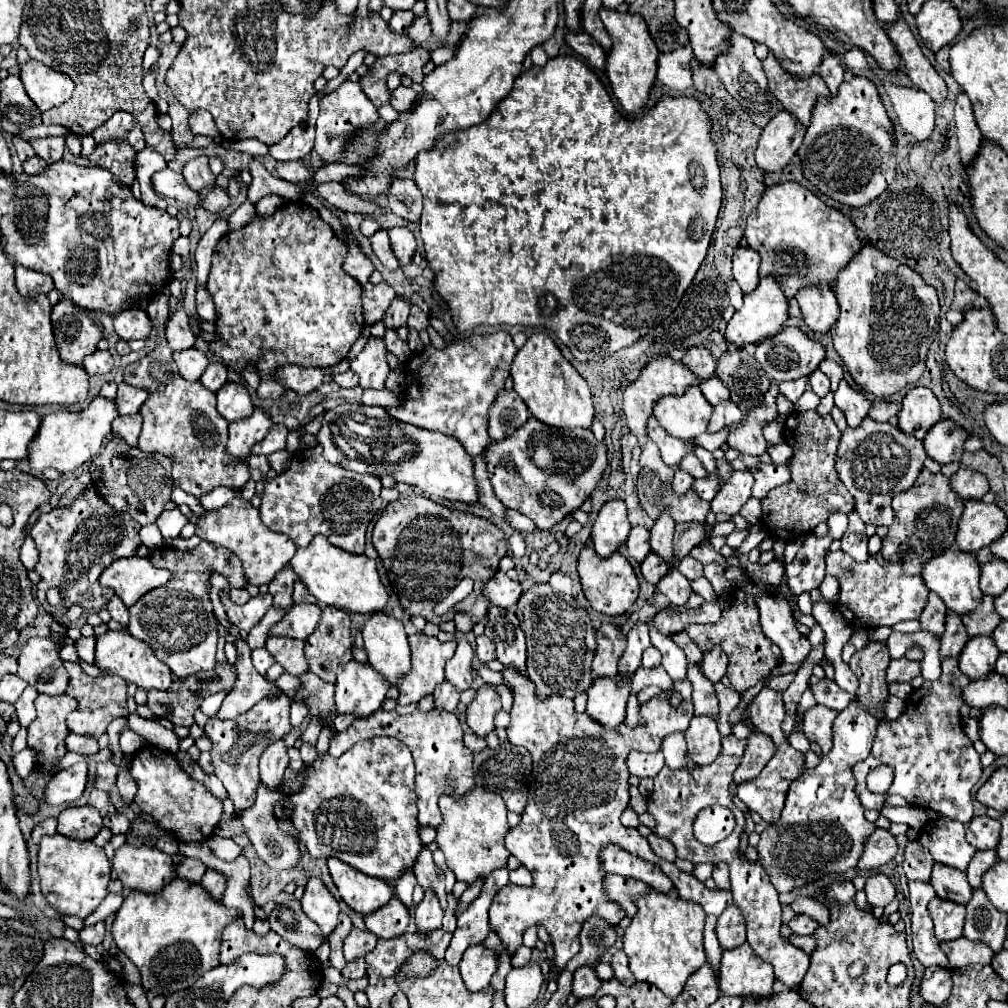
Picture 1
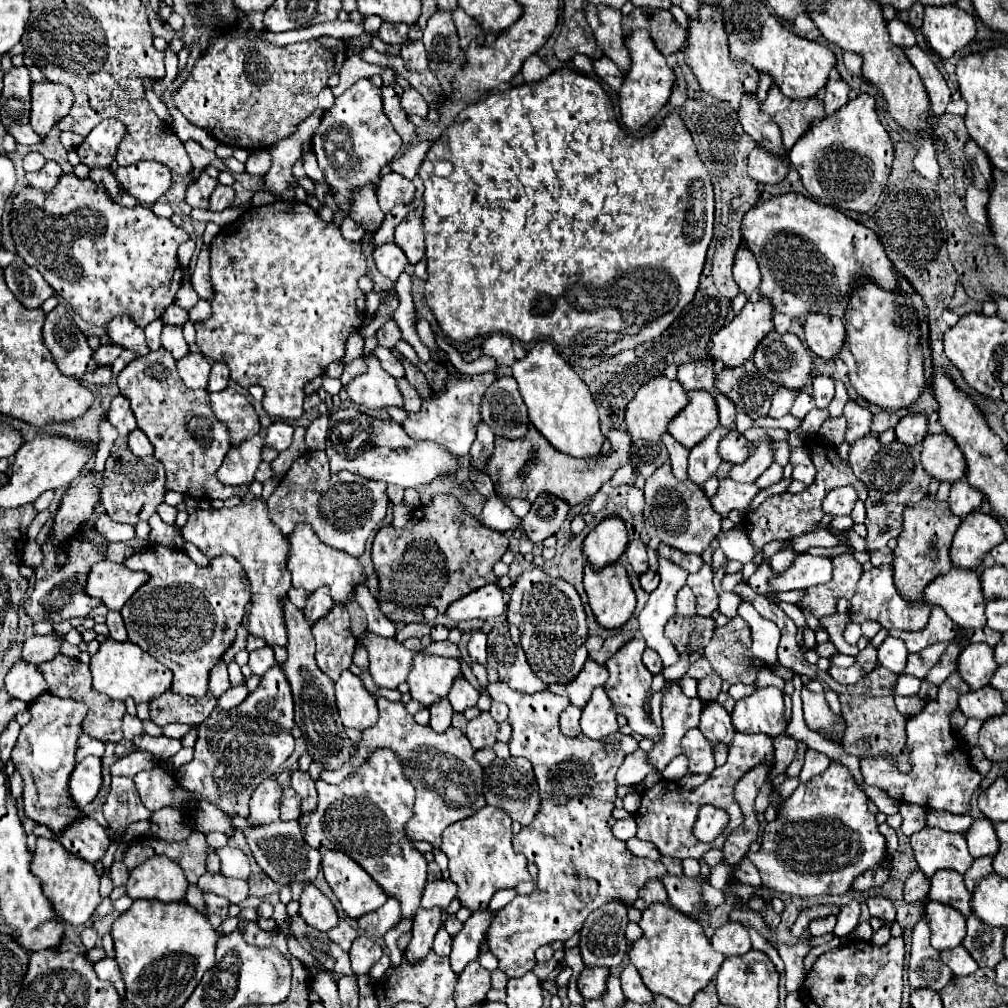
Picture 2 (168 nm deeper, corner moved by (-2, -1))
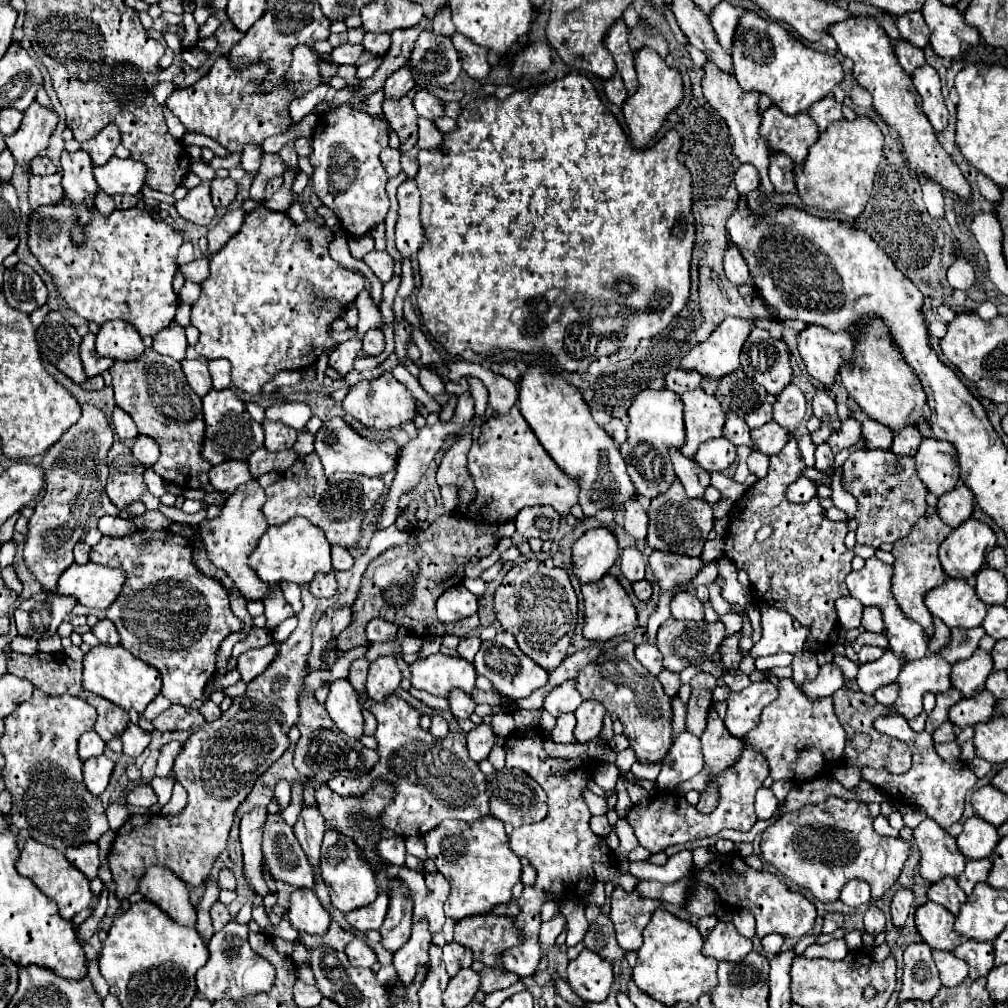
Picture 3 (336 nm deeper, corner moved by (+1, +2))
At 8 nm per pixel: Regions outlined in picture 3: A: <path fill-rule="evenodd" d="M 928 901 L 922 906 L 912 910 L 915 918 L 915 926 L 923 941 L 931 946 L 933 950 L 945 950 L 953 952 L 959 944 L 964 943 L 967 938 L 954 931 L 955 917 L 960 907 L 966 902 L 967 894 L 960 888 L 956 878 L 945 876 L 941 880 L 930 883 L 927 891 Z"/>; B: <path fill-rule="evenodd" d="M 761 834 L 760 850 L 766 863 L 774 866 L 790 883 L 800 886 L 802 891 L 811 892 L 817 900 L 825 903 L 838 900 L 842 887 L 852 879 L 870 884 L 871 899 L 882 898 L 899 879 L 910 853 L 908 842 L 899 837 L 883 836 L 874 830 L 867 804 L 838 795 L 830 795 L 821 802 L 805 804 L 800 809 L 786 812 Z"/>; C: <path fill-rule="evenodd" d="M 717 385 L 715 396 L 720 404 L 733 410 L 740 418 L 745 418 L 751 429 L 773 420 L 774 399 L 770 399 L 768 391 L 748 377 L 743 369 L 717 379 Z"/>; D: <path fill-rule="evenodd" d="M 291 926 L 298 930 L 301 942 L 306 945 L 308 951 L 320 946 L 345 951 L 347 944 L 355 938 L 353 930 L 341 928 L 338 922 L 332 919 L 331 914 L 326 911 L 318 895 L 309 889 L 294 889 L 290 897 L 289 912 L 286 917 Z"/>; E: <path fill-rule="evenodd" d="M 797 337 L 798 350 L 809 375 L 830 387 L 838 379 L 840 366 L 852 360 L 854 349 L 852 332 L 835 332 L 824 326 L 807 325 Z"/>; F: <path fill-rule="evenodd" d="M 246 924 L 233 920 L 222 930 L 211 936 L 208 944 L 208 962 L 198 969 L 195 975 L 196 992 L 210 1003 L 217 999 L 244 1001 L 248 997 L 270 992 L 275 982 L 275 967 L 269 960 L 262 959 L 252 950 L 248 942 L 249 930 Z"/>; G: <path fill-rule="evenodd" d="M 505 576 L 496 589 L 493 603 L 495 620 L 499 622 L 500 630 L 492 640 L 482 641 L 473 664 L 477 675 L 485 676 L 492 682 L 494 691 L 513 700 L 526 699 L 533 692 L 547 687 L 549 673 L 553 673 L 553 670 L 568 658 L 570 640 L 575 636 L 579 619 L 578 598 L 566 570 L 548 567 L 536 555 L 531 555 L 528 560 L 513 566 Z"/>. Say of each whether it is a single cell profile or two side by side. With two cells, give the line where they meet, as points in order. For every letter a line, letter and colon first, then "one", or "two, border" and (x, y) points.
A: two, border (928, 901), (940, 903), (955, 916)
B: one
C: two, border (770, 399), (757, 408), (744, 417)
D: two, border (333, 919), (324, 933), (309, 934), (302, 932), (300, 934)
E: one
F: one
G: two, border (500, 630), (509, 631), (515, 638), (518, 647), (548, 673)

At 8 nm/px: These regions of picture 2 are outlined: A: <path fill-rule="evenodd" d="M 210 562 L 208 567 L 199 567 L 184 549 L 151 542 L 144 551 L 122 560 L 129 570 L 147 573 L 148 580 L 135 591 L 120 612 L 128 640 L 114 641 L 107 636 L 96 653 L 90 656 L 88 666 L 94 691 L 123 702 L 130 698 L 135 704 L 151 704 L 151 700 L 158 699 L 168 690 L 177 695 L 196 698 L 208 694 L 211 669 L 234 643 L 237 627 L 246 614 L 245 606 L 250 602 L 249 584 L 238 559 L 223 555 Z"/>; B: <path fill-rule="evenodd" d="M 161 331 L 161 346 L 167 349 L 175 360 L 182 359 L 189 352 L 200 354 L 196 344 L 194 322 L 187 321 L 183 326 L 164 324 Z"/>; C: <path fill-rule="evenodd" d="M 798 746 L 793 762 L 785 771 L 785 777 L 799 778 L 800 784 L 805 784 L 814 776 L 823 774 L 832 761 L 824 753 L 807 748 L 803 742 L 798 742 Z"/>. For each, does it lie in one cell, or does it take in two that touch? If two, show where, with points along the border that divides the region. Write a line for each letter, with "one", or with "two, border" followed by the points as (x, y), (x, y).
A: two, border (128, 640), (148, 654), (151, 654), (170, 670), (170, 689)
B: two, border (182, 326), (183, 338), (190, 351)
C: two, border (808, 748), (804, 752), (803, 764), (798, 774), (799, 777)

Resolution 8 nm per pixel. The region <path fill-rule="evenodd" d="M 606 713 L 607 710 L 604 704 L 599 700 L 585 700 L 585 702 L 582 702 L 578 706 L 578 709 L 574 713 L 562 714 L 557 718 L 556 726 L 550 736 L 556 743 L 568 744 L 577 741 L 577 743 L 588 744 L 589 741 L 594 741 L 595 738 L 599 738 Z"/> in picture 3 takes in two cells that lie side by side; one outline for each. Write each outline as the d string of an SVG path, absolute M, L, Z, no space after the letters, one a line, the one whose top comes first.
M585 700L575 710L576 727L574 728L574 739L577 743L588 744L599 738L600 730L604 722L607 710L599 700Z
M574 713L562 714L557 718L556 726L550 734L552 740L556 743L568 744L575 742L574 728L576 727L576 718Z

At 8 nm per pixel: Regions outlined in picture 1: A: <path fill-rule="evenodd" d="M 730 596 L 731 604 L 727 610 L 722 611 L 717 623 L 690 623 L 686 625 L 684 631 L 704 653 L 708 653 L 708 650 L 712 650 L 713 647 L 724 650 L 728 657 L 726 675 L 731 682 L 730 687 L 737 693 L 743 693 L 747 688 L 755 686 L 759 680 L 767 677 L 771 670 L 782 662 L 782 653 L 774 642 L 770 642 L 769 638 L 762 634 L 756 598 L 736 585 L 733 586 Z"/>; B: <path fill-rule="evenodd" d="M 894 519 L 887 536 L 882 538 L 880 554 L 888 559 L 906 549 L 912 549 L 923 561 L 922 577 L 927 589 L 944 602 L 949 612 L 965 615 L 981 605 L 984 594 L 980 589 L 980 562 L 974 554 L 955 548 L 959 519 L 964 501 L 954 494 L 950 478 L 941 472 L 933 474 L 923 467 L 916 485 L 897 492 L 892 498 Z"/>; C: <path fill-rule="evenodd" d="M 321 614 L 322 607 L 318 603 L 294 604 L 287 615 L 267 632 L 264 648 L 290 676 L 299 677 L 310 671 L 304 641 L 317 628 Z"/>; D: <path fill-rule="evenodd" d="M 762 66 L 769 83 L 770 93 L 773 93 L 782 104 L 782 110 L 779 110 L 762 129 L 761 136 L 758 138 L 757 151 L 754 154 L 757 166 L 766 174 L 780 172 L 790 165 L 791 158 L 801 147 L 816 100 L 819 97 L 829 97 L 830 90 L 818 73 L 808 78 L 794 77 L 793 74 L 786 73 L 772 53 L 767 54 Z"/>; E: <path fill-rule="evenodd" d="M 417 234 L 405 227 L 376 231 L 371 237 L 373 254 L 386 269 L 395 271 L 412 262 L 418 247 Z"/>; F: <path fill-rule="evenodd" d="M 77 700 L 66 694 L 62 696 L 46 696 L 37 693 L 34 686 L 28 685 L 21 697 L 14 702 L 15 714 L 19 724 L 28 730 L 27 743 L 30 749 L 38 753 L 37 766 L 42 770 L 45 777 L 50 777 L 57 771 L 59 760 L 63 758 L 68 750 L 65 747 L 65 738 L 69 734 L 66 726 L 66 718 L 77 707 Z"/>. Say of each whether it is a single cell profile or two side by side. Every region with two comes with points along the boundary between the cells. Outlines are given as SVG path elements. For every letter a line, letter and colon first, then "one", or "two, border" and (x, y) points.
A: one
B: two, border (954, 548), (946, 548), (923, 563)
C: two, border (267, 636), (270, 634), (276, 636), (283, 635), (303, 641)
D: two, border (782, 109), (787, 109), (802, 124), (807, 126)
E: two, border (388, 229), (390, 247), (400, 265)
F: two, border (38, 694), (33, 701), (35, 717), (28, 724), (27, 728)

